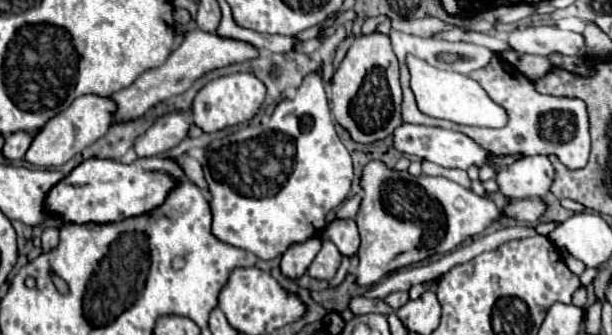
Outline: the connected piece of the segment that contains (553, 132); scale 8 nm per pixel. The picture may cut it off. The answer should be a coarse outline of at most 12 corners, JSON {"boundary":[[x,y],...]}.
{"boundary":[[501,57],[469,73],[507,111],[501,129],[419,113],[401,65],[403,121],[467,133],[497,155],[589,159],[587,105],[551,97]]}

